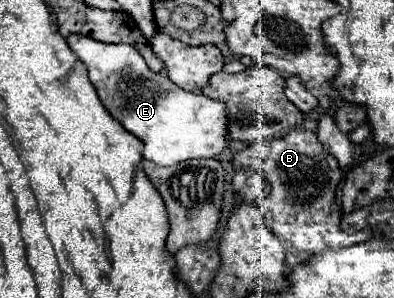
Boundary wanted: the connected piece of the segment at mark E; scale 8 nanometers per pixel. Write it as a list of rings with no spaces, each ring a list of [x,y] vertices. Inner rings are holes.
[[[72,34],[66,40],[88,66],[90,82],[112,118],[144,142],[146,160],[158,166],[174,166],[190,158],[214,158],[228,148],[228,116],[222,102],[186,92],[164,72],[152,72],[130,44],[100,44],[82,34]],[[134,76],[138,82],[134,82]]]

